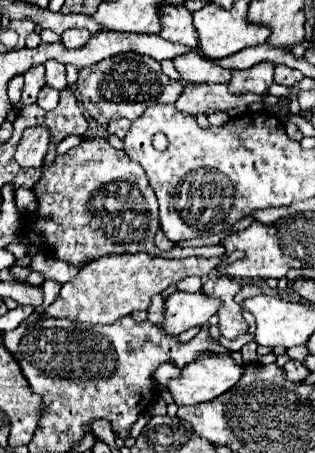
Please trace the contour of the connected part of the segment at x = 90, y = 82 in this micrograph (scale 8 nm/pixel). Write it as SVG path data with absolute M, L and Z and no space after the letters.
M122 52L94 66L82 68L78 72L76 84L78 84L80 98L82 98L86 112L102 126L118 118L136 120L150 104L160 104L160 102L174 104L174 100L178 98L178 92L182 92L184 88L182 82L170 80L162 72L158 60L150 56L142 56L138 52Z

